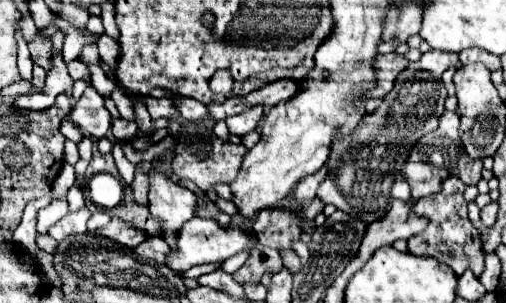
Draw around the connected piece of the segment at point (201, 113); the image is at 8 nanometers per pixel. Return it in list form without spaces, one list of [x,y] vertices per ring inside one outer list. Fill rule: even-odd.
[[[187,97],[185,99],[175,99],[175,105],[177,105],[181,117],[187,119],[187,121],[199,121],[199,119],[207,119],[209,117],[207,107],[203,107],[195,99],[187,99]]]

